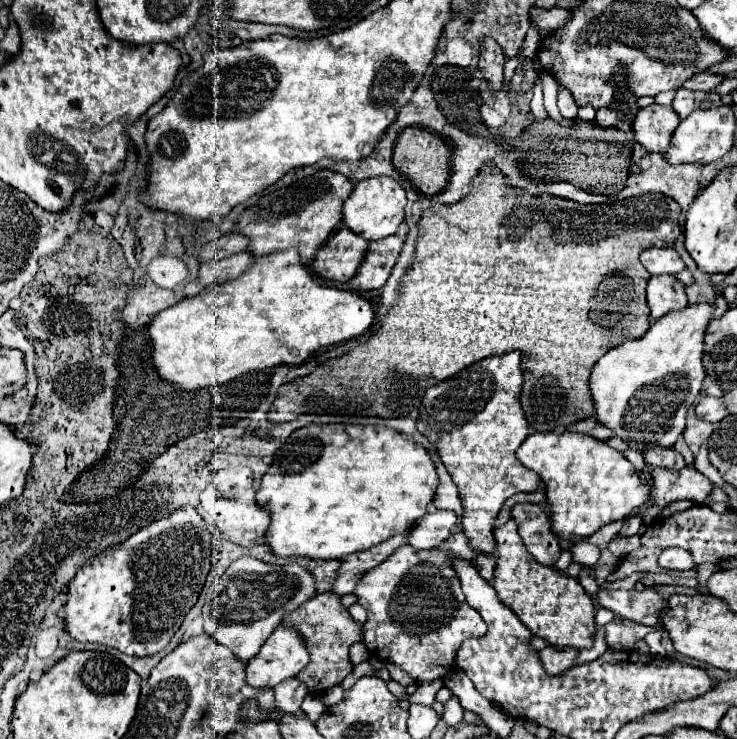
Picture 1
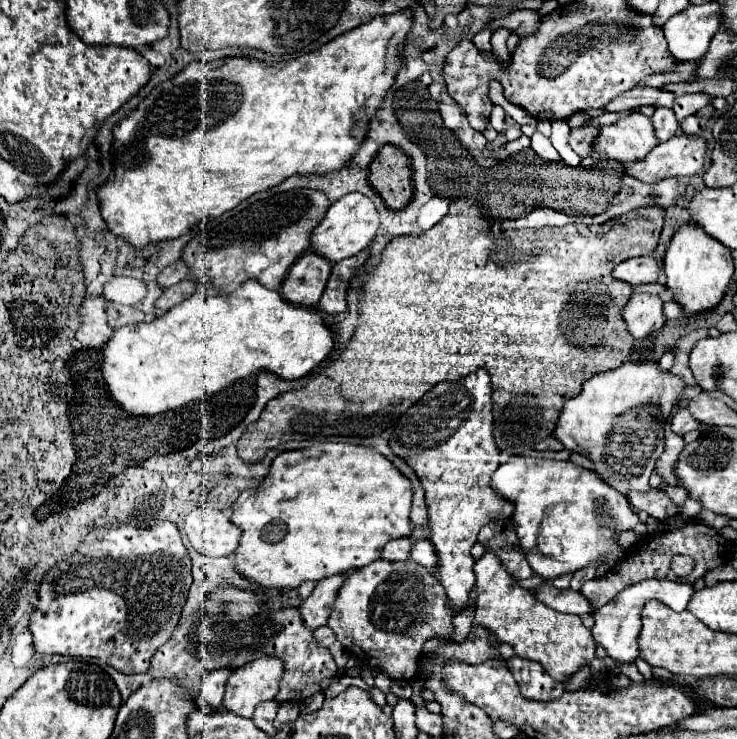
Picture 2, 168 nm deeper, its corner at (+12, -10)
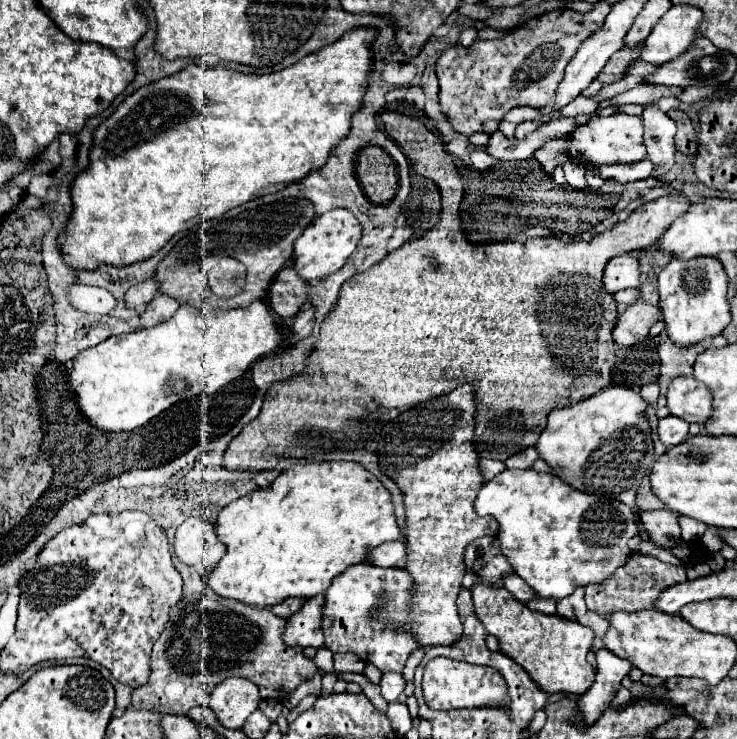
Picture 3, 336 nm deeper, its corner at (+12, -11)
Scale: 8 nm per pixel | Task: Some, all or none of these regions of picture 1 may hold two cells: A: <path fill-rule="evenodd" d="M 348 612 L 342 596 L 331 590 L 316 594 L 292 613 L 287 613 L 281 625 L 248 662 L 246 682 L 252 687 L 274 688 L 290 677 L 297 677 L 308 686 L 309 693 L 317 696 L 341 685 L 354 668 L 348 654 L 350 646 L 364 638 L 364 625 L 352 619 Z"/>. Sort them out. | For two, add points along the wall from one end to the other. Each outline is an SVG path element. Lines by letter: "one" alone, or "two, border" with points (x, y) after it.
A: two, border (281, 623), (292, 627), (301, 636), (309, 652), (309, 660), (297, 676)

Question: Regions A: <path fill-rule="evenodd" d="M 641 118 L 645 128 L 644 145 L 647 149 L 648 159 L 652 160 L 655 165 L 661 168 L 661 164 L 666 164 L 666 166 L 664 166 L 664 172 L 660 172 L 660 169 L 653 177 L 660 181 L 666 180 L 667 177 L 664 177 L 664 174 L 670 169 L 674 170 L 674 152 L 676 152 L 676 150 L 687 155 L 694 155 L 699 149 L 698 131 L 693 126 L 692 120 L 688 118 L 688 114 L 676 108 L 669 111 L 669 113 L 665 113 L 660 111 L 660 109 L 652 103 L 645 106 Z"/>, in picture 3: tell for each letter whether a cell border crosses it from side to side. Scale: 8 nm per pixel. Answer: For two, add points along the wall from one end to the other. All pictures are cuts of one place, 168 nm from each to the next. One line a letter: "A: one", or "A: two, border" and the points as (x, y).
A: two, border (669, 113), (669, 117), (676, 127), (674, 144), (677, 149)

